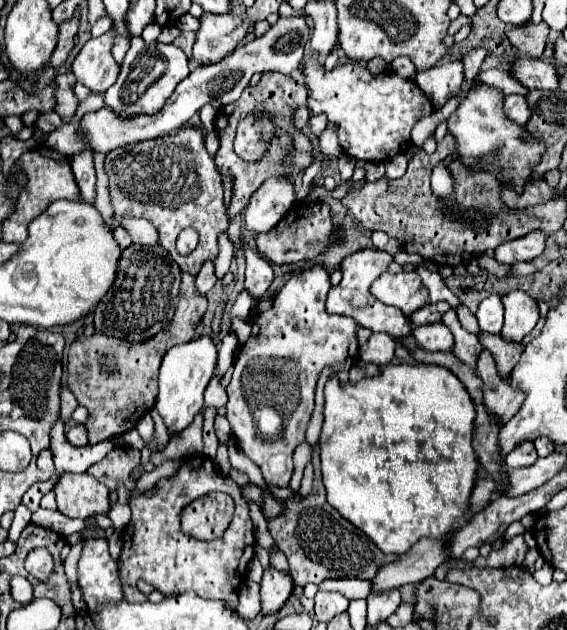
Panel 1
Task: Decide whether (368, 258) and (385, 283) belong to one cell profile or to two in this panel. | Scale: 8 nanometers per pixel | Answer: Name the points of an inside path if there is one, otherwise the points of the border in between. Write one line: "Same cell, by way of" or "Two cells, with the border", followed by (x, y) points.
Two cells, with the border (386, 272), (381, 273), (373, 281), (369, 291), (381, 303), (397, 307), (397, 309), (400, 309), (408, 316)

